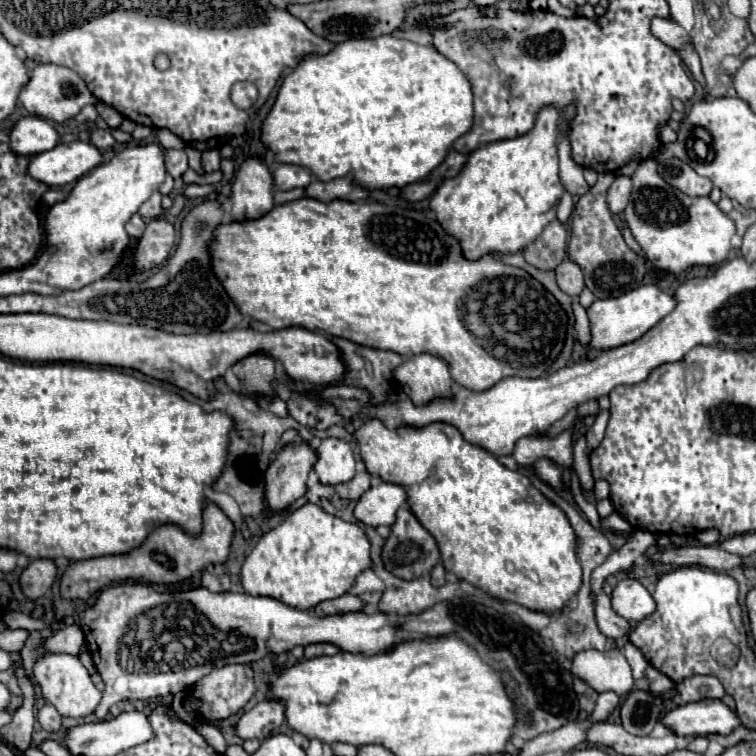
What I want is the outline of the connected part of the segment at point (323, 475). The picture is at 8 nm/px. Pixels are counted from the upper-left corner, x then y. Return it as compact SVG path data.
M326 438L318 446L318 462L314 470L320 476L322 484L340 484L344 480L352 480L354 476L354 452L350 442L338 438Z

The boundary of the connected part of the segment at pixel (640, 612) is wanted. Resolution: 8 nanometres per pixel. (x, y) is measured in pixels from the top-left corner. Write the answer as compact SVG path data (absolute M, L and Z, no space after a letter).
M624 578L612 592L612 608L630 622L640 622L656 610L656 602L650 592L634 578Z

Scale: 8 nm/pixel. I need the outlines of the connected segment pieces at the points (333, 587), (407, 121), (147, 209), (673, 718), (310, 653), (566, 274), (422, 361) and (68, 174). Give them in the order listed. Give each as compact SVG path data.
M304 504L302 508L286 516L282 524L278 524L260 538L260 542L252 548L252 552L242 564L240 582L244 586L244 592L252 596L270 596L288 606L308 610L322 600L330 600L350 592L350 588L356 582L356 576L368 568L372 568L372 558L370 540L366 532L358 524L344 522L342 518L324 512L318 504Z
M380 36L380 38L370 38L370 40L346 40L344 44L338 44L328 54L304 56L296 64L296 68L282 80L276 102L274 102L272 110L268 112L268 116L262 120L260 140L266 144L266 148L270 152L274 152L276 162L304 166L318 180L326 182L326 180L344 178L350 174L352 182L366 190L382 190L382 188L394 188L394 186L404 188L408 184L420 182L424 176L428 176L428 172L432 172L432 168L436 168L436 164L440 164L440 160L444 160L450 144L472 126L472 116L474 116L472 88L468 84L468 78L460 72L460 68L454 62L450 62L448 58L444 58L430 46L420 46L410 40L402 40L402 38L394 38L394 36Z
M154 192L144 204L142 204L142 210L140 210L140 216L146 218L146 220L154 220L154 218L160 218L164 216L164 208L162 208L162 196L158 192Z
M700 700L680 704L666 712L660 720L676 736L708 736L730 734L740 726L738 716L720 700Z
M310 644L306 646L306 658L316 658L316 656L330 656L330 654L338 654L340 648L336 648L334 644Z
M562 260L558 266L556 266L556 280L558 280L558 286L562 292L566 292L568 296L578 296L582 290L584 290L584 276L580 272L580 266L574 264L572 260Z
M432 354L412 356L396 366L392 374L414 404L426 404L434 396L452 396L448 366Z
M70 142L58 144L48 152L40 152L32 156L28 164L28 174L54 188L76 182L80 176L90 172L94 166L102 162L98 148L90 142Z

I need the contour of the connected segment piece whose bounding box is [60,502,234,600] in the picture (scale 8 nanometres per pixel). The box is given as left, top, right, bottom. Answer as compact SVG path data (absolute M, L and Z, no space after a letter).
M208 502L204 508L204 530L198 538L188 536L184 530L172 524L164 524L154 530L140 548L120 554L120 556L102 556L84 562L74 562L62 580L60 580L60 594L62 598L82 598L88 600L90 596L98 594L102 586L118 584L118 582L148 582L148 584L178 584L192 578L194 572L204 570L210 564L224 564L230 554L230 542L234 536L234 524L220 512L214 502Z

